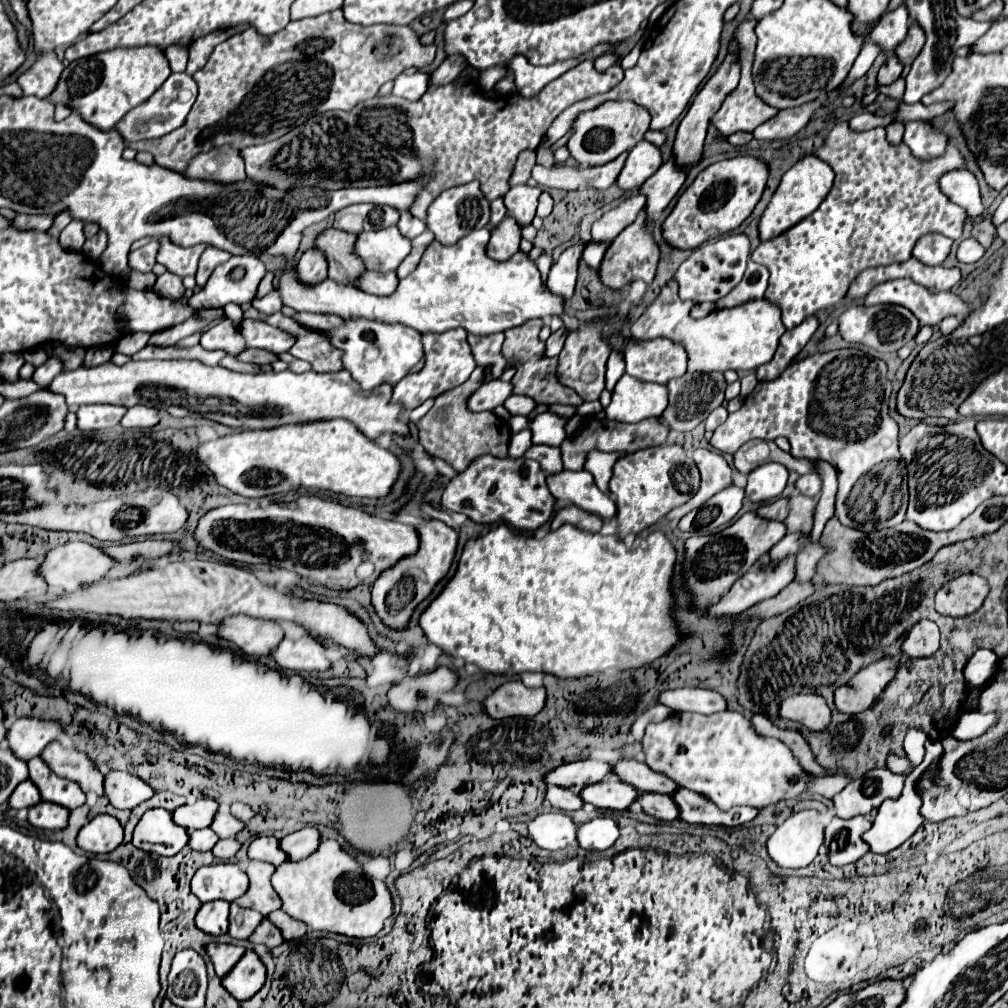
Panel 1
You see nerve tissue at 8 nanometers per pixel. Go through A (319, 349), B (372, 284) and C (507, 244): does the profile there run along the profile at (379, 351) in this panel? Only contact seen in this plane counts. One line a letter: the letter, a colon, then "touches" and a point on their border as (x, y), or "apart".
A: touches (335, 347)
B: apart
C: apart

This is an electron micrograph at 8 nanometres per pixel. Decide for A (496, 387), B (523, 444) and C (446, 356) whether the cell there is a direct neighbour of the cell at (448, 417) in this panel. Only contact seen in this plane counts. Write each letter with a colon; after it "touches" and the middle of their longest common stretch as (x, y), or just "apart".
A: touches (467, 400)
B: touches (508, 445)
C: touches (459, 384)

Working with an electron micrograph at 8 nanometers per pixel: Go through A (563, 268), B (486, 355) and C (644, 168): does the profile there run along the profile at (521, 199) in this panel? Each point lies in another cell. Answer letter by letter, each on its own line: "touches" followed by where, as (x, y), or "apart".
A: apart
B: apart
C: apart

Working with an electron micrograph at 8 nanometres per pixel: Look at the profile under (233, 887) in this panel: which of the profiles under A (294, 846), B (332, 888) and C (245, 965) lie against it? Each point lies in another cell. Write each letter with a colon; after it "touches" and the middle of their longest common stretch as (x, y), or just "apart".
A: apart
B: apart
C: apart

